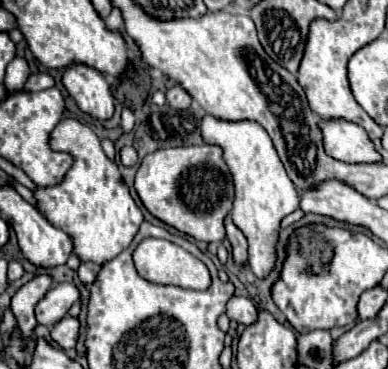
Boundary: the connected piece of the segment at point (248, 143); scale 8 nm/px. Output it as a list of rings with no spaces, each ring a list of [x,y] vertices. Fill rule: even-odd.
[[[212,116],[202,120],[202,136],[208,144],[218,144],[224,150],[224,160],[232,172],[236,200],[232,208],[234,224],[248,238],[248,264],[260,280],[268,278],[276,264],[276,242],[280,236],[280,222],[300,206],[300,196],[288,178],[270,136],[266,130],[250,120],[222,122]]]

